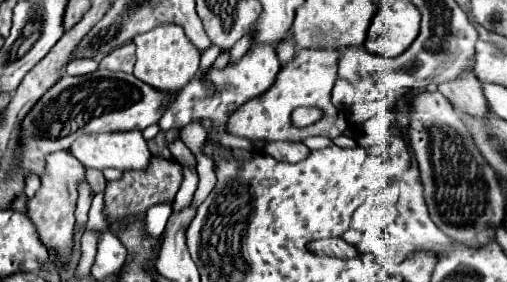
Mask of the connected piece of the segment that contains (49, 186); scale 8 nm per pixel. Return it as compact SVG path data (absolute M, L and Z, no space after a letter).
M56 151L48 155L44 173L40 175L40 189L32 199L26 199L26 213L36 225L36 231L40 235L40 241L48 247L54 249L54 253L66 263L72 255L74 247L74 211L76 211L76 181L84 179L84 165L74 157L64 151Z

